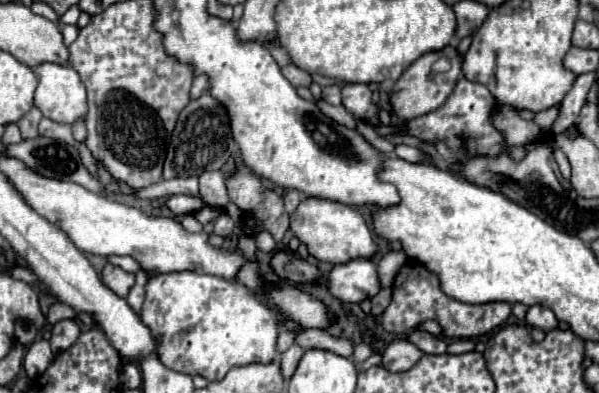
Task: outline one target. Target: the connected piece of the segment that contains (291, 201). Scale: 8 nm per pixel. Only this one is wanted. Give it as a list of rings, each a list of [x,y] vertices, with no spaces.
[[[289,190],[289,192],[283,196],[283,200],[285,200],[285,210],[287,210],[289,214],[293,214],[295,208],[299,206],[299,202],[301,202],[301,192]]]

